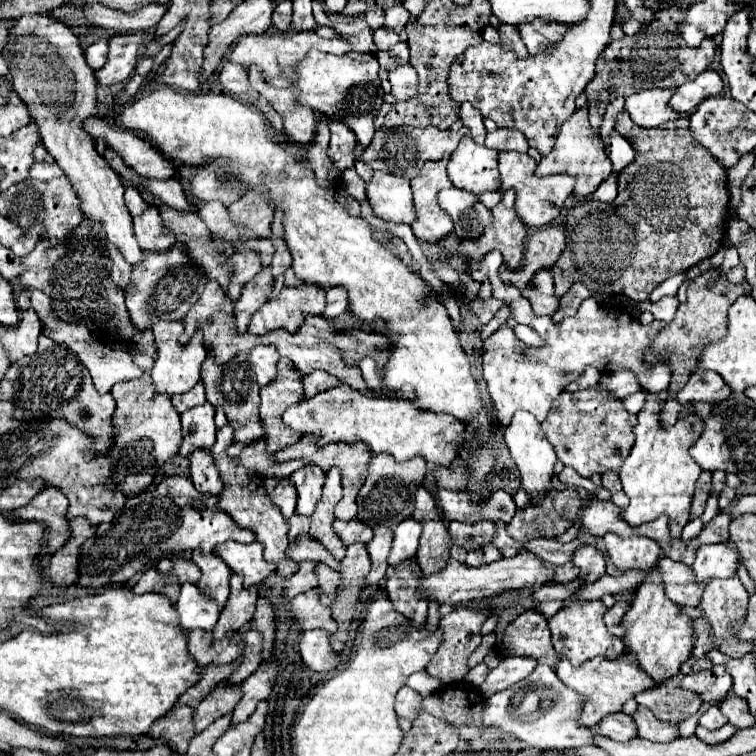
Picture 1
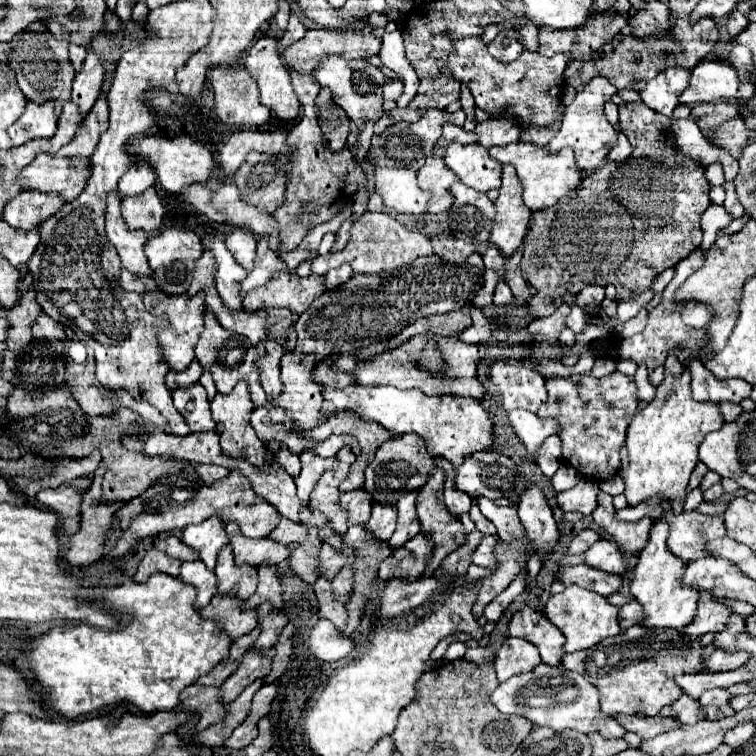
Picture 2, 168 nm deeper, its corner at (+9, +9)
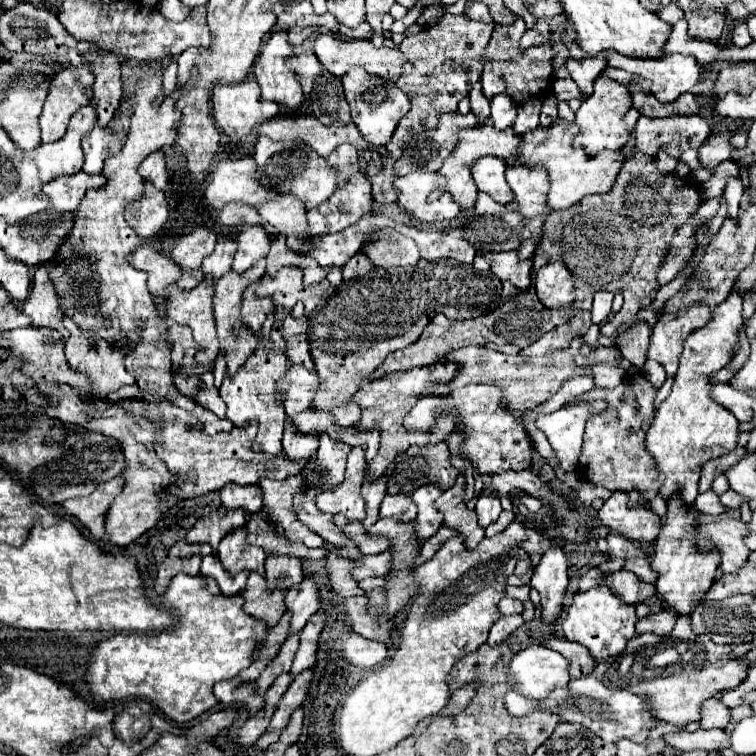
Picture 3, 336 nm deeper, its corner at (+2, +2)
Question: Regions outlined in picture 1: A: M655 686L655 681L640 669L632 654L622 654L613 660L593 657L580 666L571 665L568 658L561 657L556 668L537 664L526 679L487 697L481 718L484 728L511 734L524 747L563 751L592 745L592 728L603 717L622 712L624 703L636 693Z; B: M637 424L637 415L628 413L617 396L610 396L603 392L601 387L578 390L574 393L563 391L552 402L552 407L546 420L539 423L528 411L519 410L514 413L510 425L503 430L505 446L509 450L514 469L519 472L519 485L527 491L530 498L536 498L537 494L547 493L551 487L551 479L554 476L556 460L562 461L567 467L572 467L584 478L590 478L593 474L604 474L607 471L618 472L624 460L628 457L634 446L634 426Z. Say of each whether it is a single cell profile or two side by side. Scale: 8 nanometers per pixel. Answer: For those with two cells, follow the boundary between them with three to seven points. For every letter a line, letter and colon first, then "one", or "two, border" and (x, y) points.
A: two, border (555, 668), (556, 676), (571, 688), (581, 700), (577, 721), (591, 728)
B: two, border (541, 423), (540, 425), (545, 437), (557, 458)

